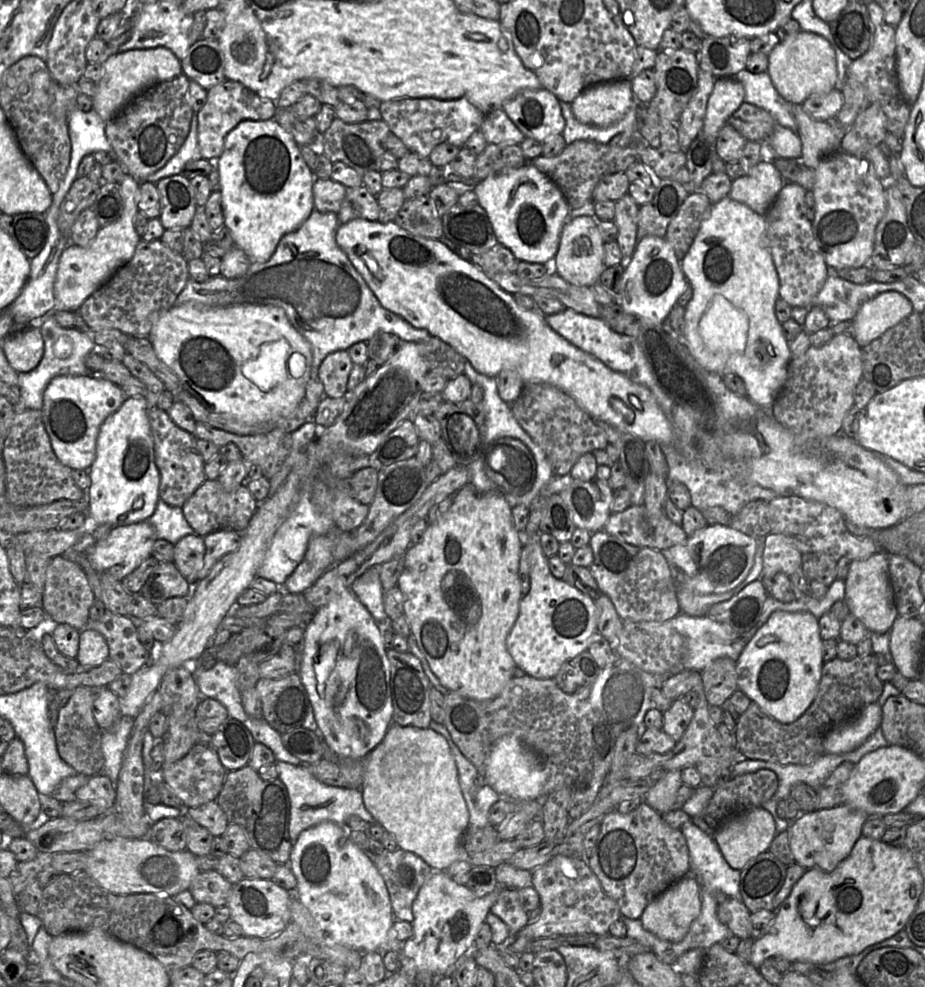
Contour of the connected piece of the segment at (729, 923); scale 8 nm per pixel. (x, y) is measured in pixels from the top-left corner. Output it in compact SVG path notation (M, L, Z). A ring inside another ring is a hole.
M722 898L718 904L717 915L719 920L729 928L731 934L736 935L739 939L753 937L751 911L742 900Z

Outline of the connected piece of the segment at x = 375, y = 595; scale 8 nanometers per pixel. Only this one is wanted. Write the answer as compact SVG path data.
M372 566L356 578L351 585L351 590L377 622L389 622L392 620L388 617L383 604L380 567Z

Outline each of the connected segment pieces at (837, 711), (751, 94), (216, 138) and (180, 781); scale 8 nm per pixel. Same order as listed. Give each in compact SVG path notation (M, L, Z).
M875 653L842 660L837 656L823 661L816 696L808 709L794 722L781 723L764 713L753 701L736 720L737 748L746 758L779 764L808 765L823 755L823 737L832 726L841 724L870 703L878 701L883 682L877 677Z
M744 69L735 75L745 90L744 101L767 111L778 126L796 131L797 124L790 104L776 90L767 71L751 73Z
M225 80L207 90L204 106L197 113L197 140L202 159L214 160L221 155L226 135L244 120L269 120L278 107L272 100L261 98L242 83Z
M197 744L185 757L164 770L163 780L186 808L195 808L217 800L227 772L211 745Z

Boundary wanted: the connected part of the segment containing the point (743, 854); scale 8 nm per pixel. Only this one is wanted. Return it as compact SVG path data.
M757 807L721 822L712 837L728 864L742 870L752 859L769 850L775 834L771 813Z

